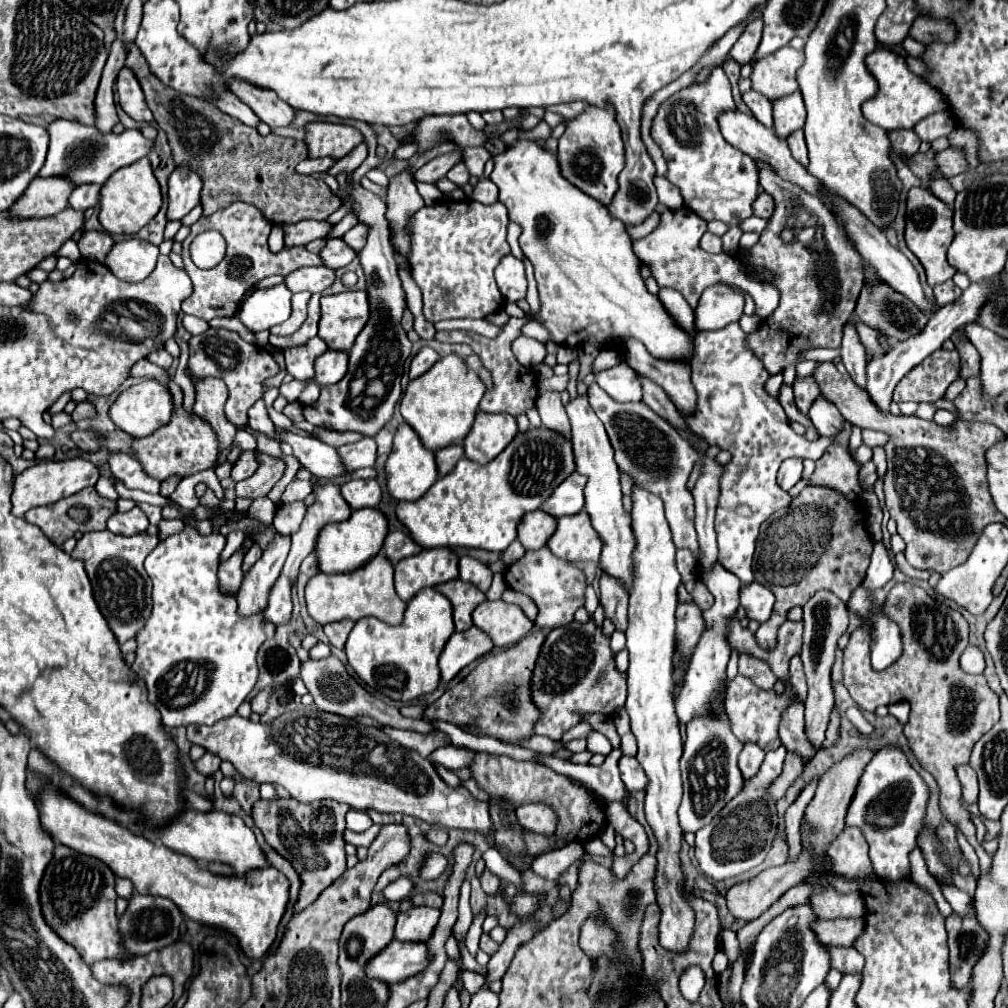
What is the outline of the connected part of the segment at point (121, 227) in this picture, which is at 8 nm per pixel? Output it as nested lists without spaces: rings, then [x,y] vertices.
[[[147,157],[127,165],[111,175],[107,183],[101,187],[101,207],[99,221],[109,235],[135,235],[141,227],[145,227],[161,209],[163,195],[157,177],[153,175],[151,163]]]

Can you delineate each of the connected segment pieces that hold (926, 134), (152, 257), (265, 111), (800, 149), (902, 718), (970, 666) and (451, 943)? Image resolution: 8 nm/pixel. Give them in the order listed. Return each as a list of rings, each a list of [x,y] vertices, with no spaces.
[[[939,111],[935,115],[929,115],[927,119],[921,119],[915,125],[915,133],[921,141],[935,141],[937,137],[947,137],[955,129],[957,121],[951,111]]]
[[[125,239],[115,243],[109,251],[105,265],[109,271],[127,283],[139,283],[155,269],[159,257],[159,247],[143,239]]]
[[[233,81],[231,87],[233,87],[233,93],[245,105],[249,105],[255,111],[255,115],[269,127],[277,129],[277,127],[289,127],[293,123],[295,119],[293,107],[283,103],[273,91],[257,89],[249,83],[239,83],[239,81]]]
[[[803,129],[795,131],[793,135],[789,135],[789,137],[787,137],[787,143],[789,143],[789,149],[791,149],[793,157],[795,157],[801,165],[807,167],[809,159],[807,159],[807,145],[805,145],[805,137],[803,137]]]
[[[895,703],[895,705],[889,707],[889,713],[891,713],[893,717],[897,717],[901,725],[905,725],[907,719],[909,719],[909,705],[907,705],[907,703]]]
[[[967,645],[959,659],[961,668],[971,675],[981,675],[985,671],[983,651],[975,645]]]
[[[451,933],[451,935],[449,936],[449,939],[447,939],[447,941],[445,943],[445,949],[446,949],[446,953],[447,953],[448,957],[457,961],[460,972],[465,971],[466,968],[463,965],[462,959],[460,957],[458,943],[457,943],[453,933]]]

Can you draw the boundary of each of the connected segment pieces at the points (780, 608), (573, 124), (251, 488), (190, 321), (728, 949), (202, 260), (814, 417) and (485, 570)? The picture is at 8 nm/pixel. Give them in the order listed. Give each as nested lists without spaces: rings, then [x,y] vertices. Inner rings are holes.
[[[805,487],[789,507],[779,511],[779,517],[769,517],[763,523],[757,539],[753,575],[775,593],[775,613],[755,633],[757,643],[763,649],[773,649],[777,629],[789,609],[803,607],[819,589],[829,589],[847,601],[869,567],[871,551],[871,537],[863,529],[863,509],[857,503],[825,487]]]
[[[589,107],[577,119],[569,121],[563,137],[559,139],[557,157],[561,175],[569,183],[573,183],[599,203],[609,205],[619,187],[617,177],[623,171],[623,139],[615,121],[615,111],[611,107]]]
[[[267,453],[259,455],[259,469],[245,481],[237,483],[237,497],[257,499],[271,491],[271,487],[283,477],[285,461],[279,457],[271,457]]]
[[[185,315],[183,317],[183,327],[185,331],[189,331],[191,335],[201,335],[203,331],[207,331],[207,321],[199,319],[199,317],[193,317],[193,315]]]
[[[725,929],[721,931],[721,949],[729,957],[729,961],[735,963],[735,959],[739,957],[739,943],[737,943],[737,935],[733,931],[725,931]]]
[[[205,231],[193,241],[191,257],[203,267],[215,267],[223,259],[225,247],[225,239],[219,235],[219,231]],[[213,253],[219,253],[219,259],[213,259]]]
[[[819,397],[813,403],[813,407],[809,409],[809,419],[817,427],[817,431],[821,435],[827,435],[827,437],[837,435],[843,429],[843,423],[845,423],[839,409],[831,401],[827,401],[825,397]]]
[[[461,557],[459,561],[459,579],[461,581],[467,581],[467,583],[473,583],[477,585],[483,593],[491,587],[491,579],[493,579],[493,573],[489,571],[489,567],[473,557]]]

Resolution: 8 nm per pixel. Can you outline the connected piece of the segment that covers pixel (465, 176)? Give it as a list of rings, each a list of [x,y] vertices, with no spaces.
[[[457,163],[449,173],[447,173],[447,179],[451,179],[455,185],[465,185],[469,181],[469,171],[465,167],[465,163]]]

